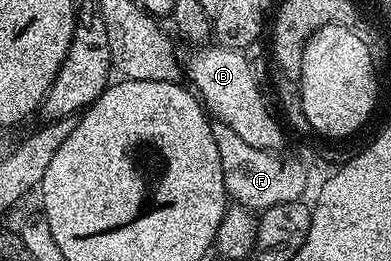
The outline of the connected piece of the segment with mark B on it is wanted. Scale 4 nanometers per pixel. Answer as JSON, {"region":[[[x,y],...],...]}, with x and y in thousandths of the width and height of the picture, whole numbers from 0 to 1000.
{"region":[[[558,169],[532,172],[488,241],[476,241],[473,284],[499,310],[494,345],[535,425],[542,456],[591,483],[627,552],[647,552],[660,575],[721,579],[724,498],[708,456],[693,441],[683,391],[673,379],[668,322],[637,268],[629,215],[609,192]]]}

